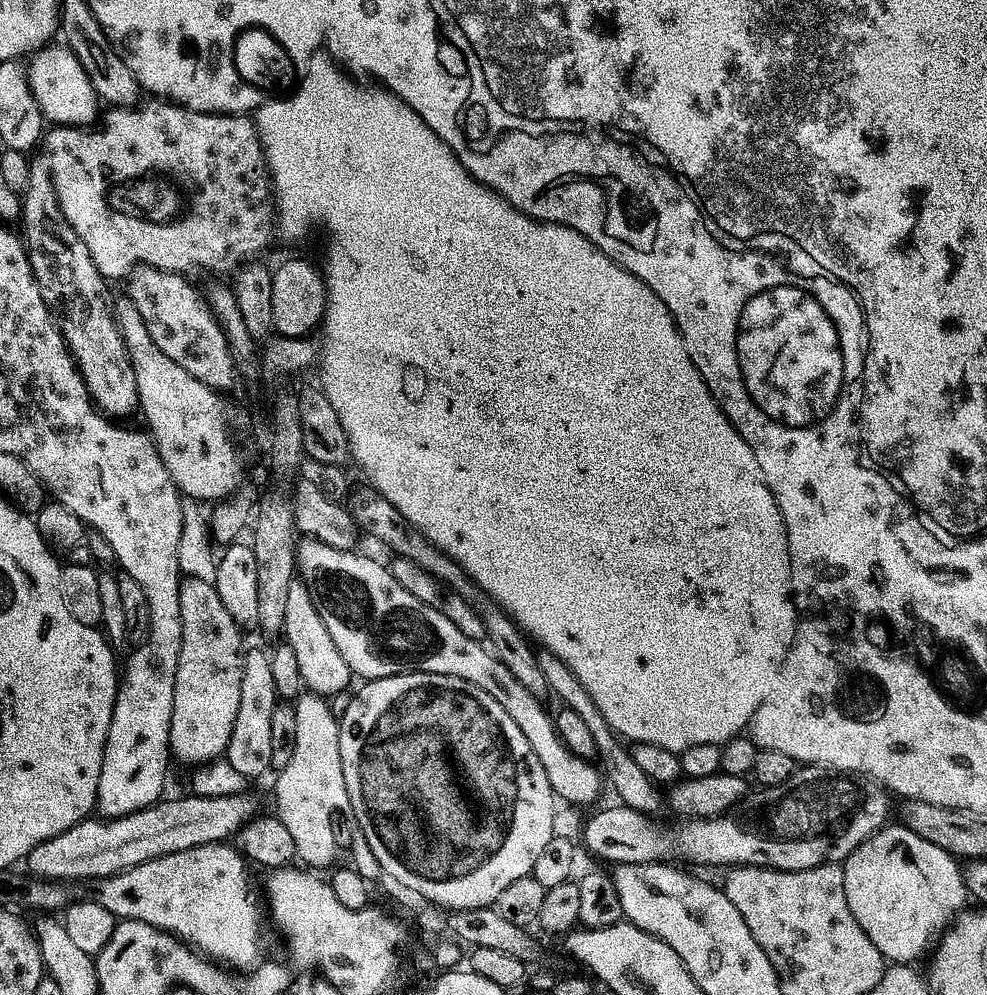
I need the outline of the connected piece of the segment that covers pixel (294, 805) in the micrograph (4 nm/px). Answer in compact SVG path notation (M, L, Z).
M305 693L300 702L295 703L297 712L296 750L292 761L287 768L278 775L276 782L277 817L288 828L294 837L297 848L297 857L309 869L326 868L334 860L333 856L338 848L336 838L336 816L342 812L351 813L352 803L349 791L346 788L346 778L342 767L342 754L340 742L340 726L336 714L330 710L329 704L323 697L315 693Z

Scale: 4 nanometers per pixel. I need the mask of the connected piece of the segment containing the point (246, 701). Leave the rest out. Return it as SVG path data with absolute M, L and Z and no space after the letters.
M252 648L243 653L244 673L242 674L242 698L238 709L237 725L234 726L226 759L245 778L260 776L272 768L273 757L273 717L278 705L276 698L276 672L272 660L260 648Z

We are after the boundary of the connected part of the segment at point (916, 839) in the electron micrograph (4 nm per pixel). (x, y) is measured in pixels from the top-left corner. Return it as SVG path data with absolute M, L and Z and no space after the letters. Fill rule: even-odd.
M892 827L881 828L844 860L846 902L850 902L858 926L866 930L866 938L878 946L885 961L912 966L915 960L929 955L933 945L969 907L970 895L957 857L906 827Z

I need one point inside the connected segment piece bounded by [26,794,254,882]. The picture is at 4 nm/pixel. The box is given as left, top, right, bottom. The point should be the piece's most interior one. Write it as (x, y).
(96, 849)

